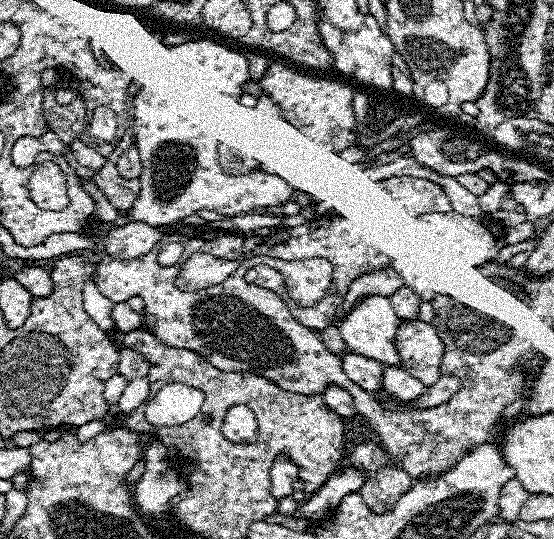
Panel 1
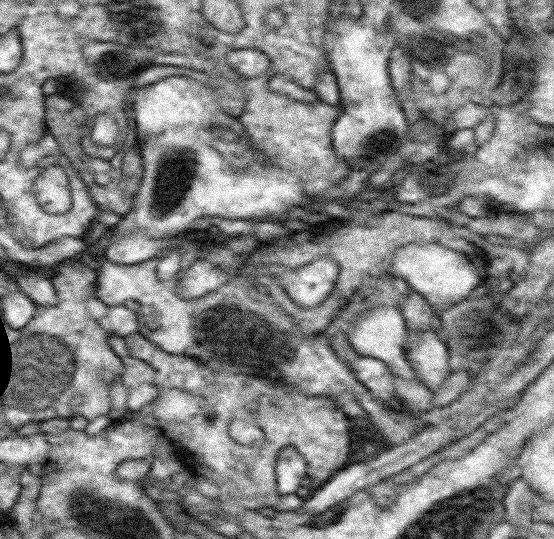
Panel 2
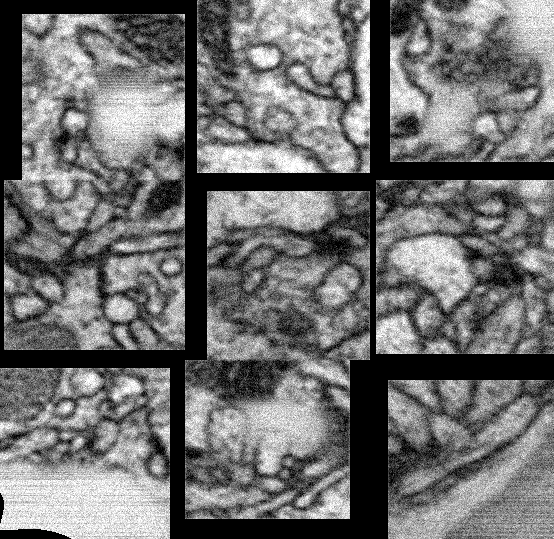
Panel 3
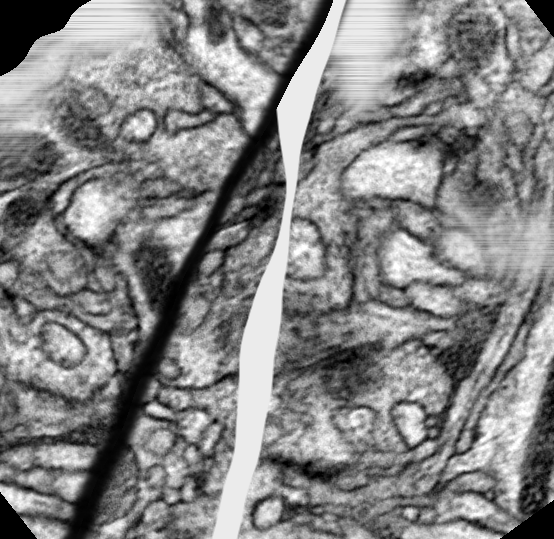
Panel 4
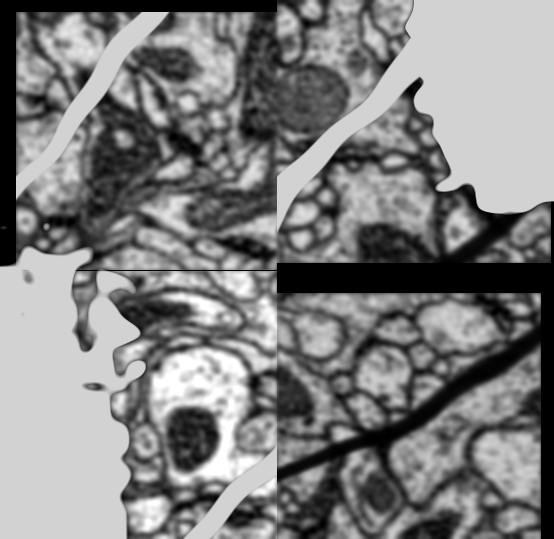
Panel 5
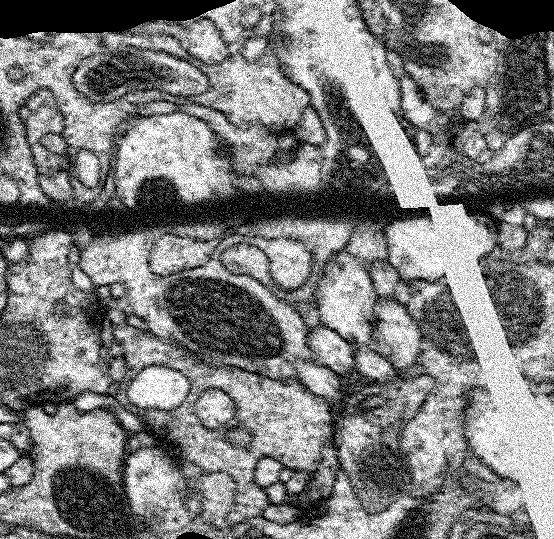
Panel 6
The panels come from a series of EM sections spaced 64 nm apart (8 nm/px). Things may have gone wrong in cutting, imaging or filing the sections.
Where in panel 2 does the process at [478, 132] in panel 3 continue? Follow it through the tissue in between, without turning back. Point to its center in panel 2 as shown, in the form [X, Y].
[460, 140]

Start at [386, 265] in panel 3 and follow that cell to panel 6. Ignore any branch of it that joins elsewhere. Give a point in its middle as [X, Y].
[423, 248]

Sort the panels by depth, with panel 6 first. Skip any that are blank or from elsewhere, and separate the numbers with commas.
6, 5, 1, 2, 4, 3

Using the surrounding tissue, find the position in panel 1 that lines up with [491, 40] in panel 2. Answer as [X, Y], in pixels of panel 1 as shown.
[485, 58]

